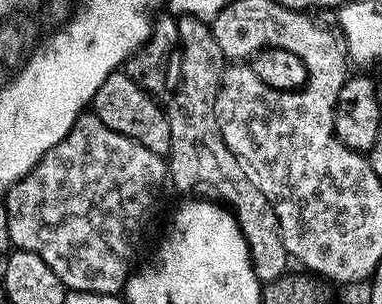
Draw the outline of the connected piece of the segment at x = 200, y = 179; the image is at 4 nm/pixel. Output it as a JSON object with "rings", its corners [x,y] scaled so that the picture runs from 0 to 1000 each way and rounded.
{"rings":[[[474,53],[461,69],[474,273],[463,283],[463,352],[440,365],[448,487],[437,510],[437,572],[448,612],[453,599],[455,618],[476,625],[484,645],[565,658],[597,681],[647,789],[668,908],[686,934],[707,934],[749,898],[754,875],[746,872],[759,872],[762,852],[746,826],[715,678],[699,645],[688,645],[631,523],[594,487],[568,405],[568,319],[594,214],[592,184],[539,63]]]}

